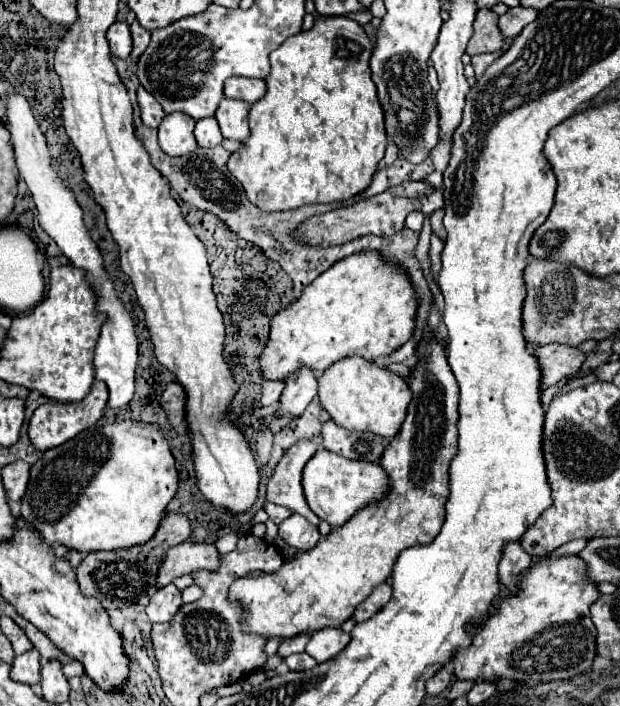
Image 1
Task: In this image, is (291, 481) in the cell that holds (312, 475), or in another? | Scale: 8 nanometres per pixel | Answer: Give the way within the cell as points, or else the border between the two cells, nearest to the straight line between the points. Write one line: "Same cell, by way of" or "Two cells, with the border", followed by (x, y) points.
Two cells, with the border (318, 451), (309, 460), (309, 462), (305, 464), (302, 473), (302, 485), (309, 508), (311, 508), (311, 510), (319, 517), (319, 520), (322, 521)

